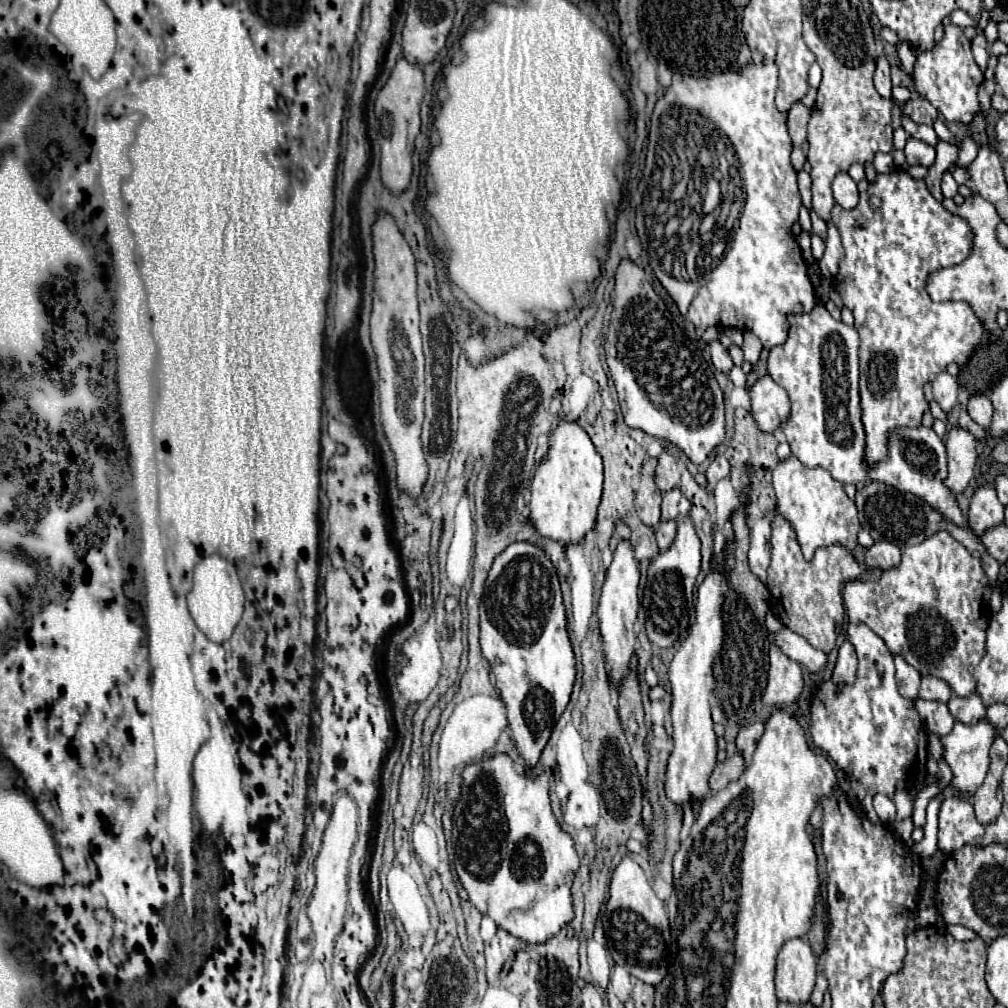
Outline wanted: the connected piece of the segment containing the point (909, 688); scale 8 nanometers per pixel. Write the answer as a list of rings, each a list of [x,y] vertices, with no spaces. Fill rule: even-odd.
[[[899,654],[893,656],[895,660],[895,670],[897,670],[897,686],[899,686],[899,694],[905,698],[917,698],[917,690],[919,690],[919,672],[909,666]]]

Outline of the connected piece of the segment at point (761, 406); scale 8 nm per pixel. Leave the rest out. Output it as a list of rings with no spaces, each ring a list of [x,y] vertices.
[[[763,376],[749,390],[749,396],[751,396],[751,414],[757,426],[763,432],[771,434],[781,432],[791,412],[791,402],[787,392],[779,384],[775,384],[771,376]]]

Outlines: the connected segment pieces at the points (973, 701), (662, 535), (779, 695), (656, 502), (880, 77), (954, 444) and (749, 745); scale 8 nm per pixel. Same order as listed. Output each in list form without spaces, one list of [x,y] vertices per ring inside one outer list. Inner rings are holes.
[[[973,692],[967,698],[951,696],[951,700],[947,702],[947,706],[949,706],[951,714],[955,716],[955,720],[959,720],[963,724],[977,724],[987,714],[987,706],[983,704],[983,700],[979,700],[977,692]]]
[[[663,520],[663,522],[655,528],[655,536],[657,536],[657,544],[659,544],[659,550],[661,550],[661,552],[665,552],[665,550],[673,544],[675,534],[677,534],[675,520]]]
[[[771,642],[769,646],[769,670],[767,688],[761,696],[765,706],[789,706],[797,700],[803,690],[801,664],[783,654],[783,650]]]
[[[647,458],[643,462],[643,470],[641,470],[641,482],[639,482],[639,490],[635,496],[635,508],[637,508],[637,516],[643,524],[647,526],[657,526],[661,520],[661,492],[655,486],[655,466],[657,460],[655,458]]]
[[[879,56],[879,60],[877,60],[875,88],[877,88],[879,96],[883,96],[885,100],[891,100],[891,98],[893,98],[893,96],[891,96],[893,86],[891,86],[891,80],[889,80],[889,64],[887,64],[887,60],[885,60],[883,56]]]
[[[951,428],[947,436],[947,462],[949,474],[945,486],[951,492],[963,492],[973,478],[975,462],[977,462],[977,438],[965,428]]]
[[[753,722],[749,726],[743,726],[737,734],[737,748],[743,752],[743,758],[745,762],[749,764],[751,762],[751,756],[753,756],[753,750],[757,748],[757,742],[763,734],[763,722]]]

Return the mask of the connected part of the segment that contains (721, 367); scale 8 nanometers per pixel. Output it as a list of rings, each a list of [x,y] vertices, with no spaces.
[[[713,340],[713,342],[709,344],[709,348],[711,348],[711,360],[713,360],[713,366],[715,366],[719,372],[729,374],[729,370],[733,368],[733,360],[731,360],[727,348],[723,348],[719,340]]]

